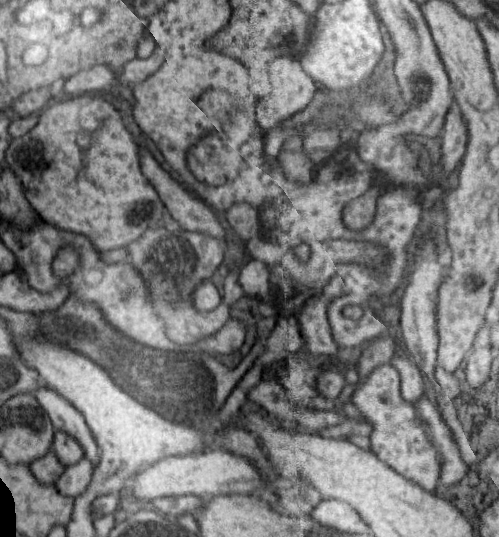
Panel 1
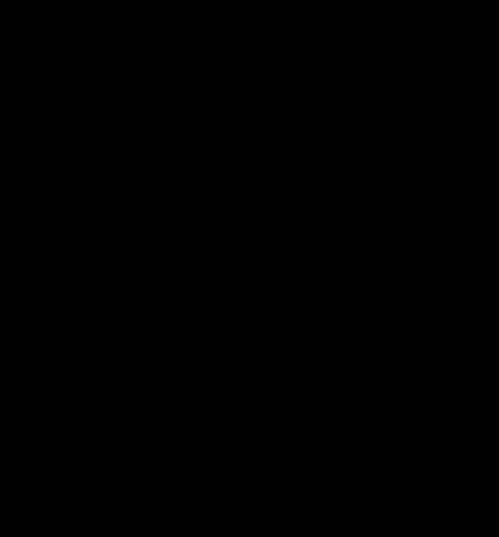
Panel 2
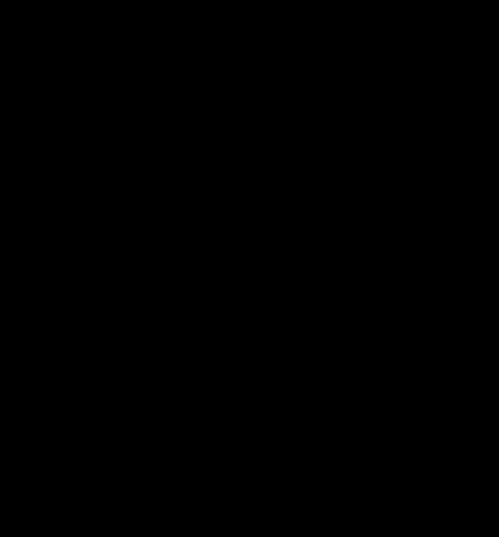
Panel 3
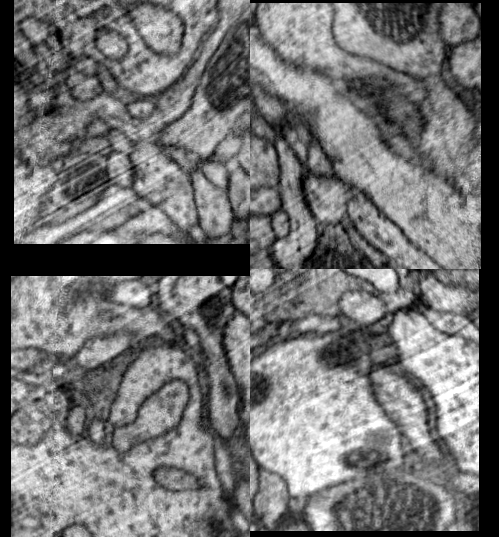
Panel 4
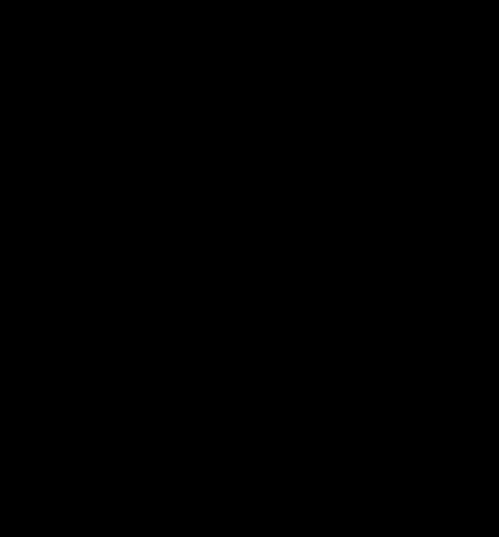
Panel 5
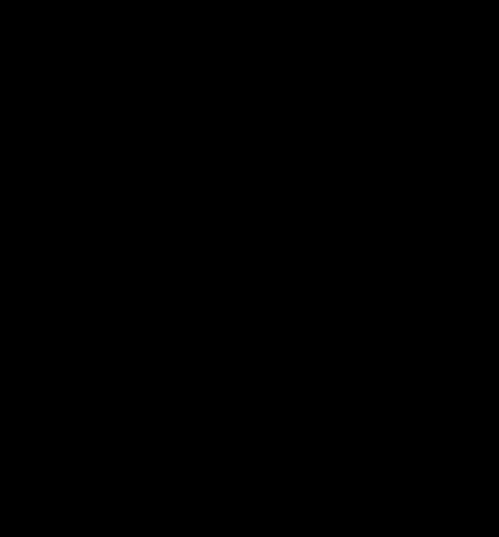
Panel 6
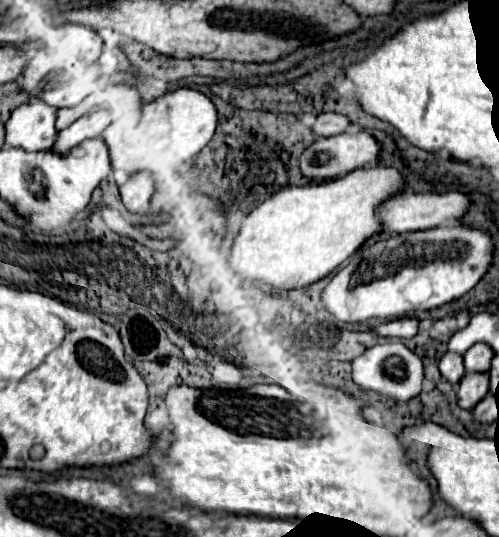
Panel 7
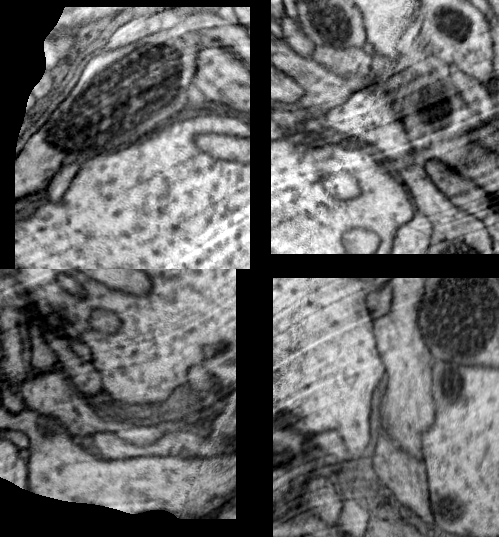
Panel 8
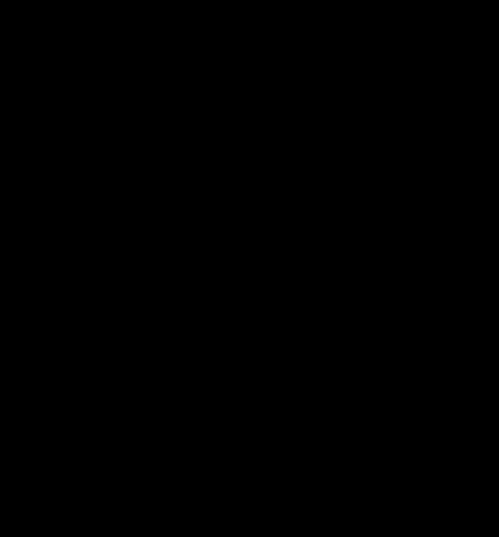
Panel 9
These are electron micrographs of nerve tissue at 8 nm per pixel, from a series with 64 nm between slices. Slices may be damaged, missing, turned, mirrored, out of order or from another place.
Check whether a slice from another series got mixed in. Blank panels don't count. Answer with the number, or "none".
7

